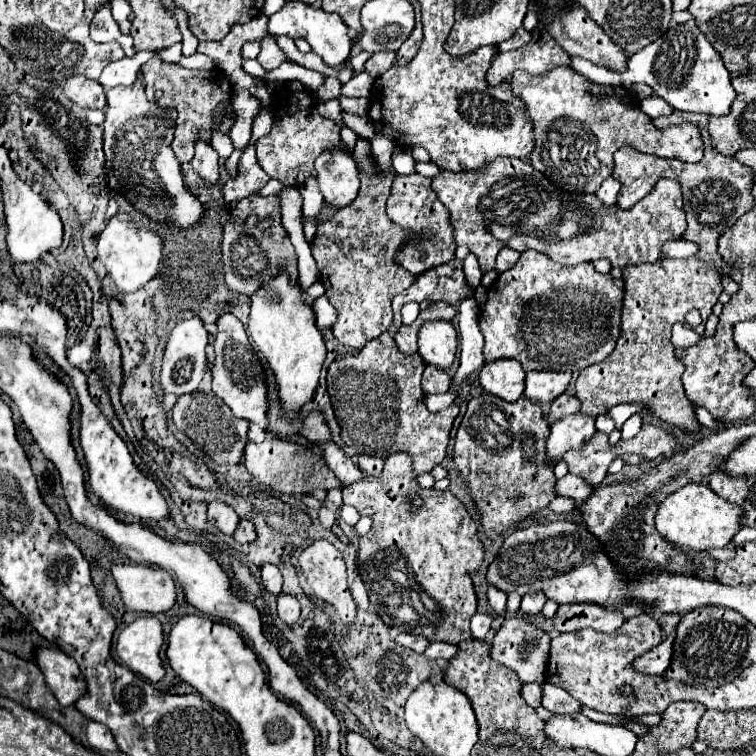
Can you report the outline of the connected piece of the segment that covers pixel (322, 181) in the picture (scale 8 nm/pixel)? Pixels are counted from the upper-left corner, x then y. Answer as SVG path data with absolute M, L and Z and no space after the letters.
M326 150L316 158L316 180L324 202L334 208L346 208L358 196L360 180L356 160L342 150Z

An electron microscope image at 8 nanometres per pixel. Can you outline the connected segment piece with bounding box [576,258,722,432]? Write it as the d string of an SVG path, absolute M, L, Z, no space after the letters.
M666 258L654 264L634 264L624 268L624 308L622 308L622 330L620 338L616 340L614 352L602 360L600 364L592 364L584 368L576 380L576 398L582 402L582 414L600 416L608 412L616 404L624 402L648 402L654 416L658 416L662 422L668 422L670 426L682 428L684 432L696 432L698 420L694 416L692 404L684 394L680 376L682 376L682 362L674 356L674 346L670 342L670 328L674 322L686 322L684 316L690 310L698 310L702 316L702 324L696 326L696 332L704 334L704 320L712 314L712 306L718 302L718 296L722 292L722 272L708 262L702 262L698 258Z

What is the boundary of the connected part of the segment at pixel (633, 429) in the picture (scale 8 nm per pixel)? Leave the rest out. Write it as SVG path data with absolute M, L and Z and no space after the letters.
M642 414L630 416L630 418L624 422L624 426L622 426L622 438L624 438L624 440L634 438L634 436L640 432L640 428L642 428Z

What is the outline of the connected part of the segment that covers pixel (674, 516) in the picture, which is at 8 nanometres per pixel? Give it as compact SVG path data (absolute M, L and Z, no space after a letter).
M706 482L682 486L660 504L658 514L656 514L658 532L668 542L684 550L724 548L732 542L732 538L742 528L740 522L742 522L742 510L738 510L732 502L726 502L724 498L714 494Z

